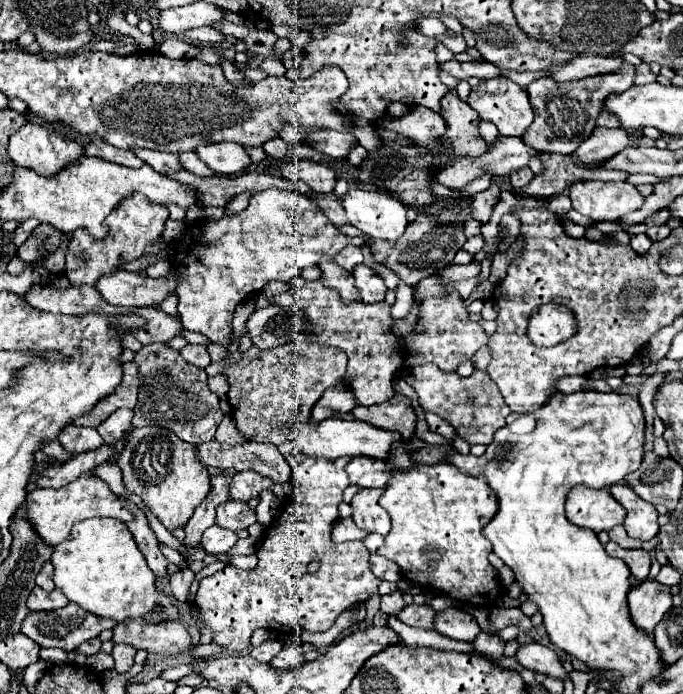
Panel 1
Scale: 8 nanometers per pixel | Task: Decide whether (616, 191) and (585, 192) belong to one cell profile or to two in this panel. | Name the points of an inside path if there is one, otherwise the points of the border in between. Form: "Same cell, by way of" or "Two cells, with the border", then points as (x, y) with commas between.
Same cell, by way of (600, 198)

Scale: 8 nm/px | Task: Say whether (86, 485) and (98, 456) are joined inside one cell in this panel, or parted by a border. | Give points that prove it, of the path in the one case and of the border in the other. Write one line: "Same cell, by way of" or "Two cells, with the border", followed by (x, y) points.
Two cells, with the border (38, 487), (59, 489), (69, 484), (69, 482), (74, 482), (75, 480), (77, 480), (77, 478), (80, 478), (87, 472), (94, 472)

